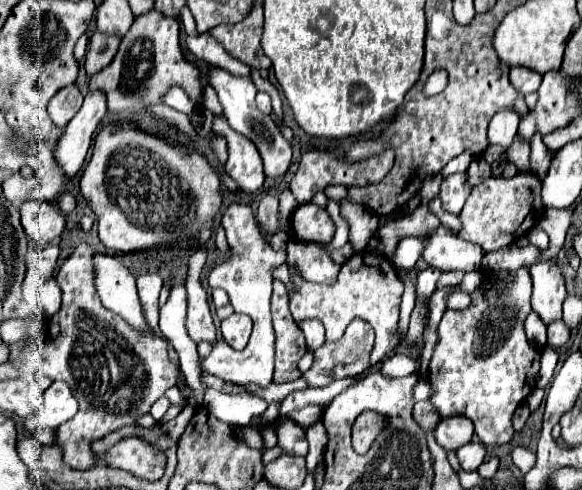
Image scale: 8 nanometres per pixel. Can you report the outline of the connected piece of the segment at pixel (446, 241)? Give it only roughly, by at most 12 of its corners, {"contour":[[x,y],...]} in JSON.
{"contour":[[445,226],[429,236],[425,262],[443,272],[481,268],[485,250]]}

